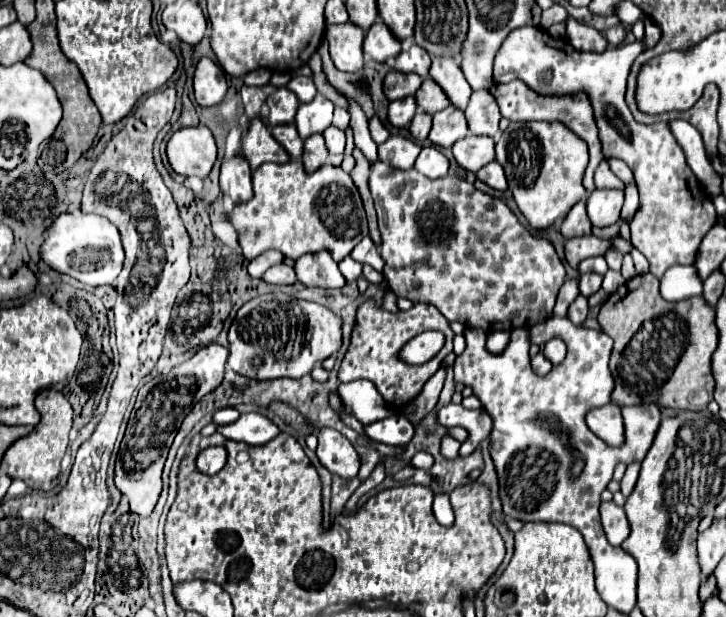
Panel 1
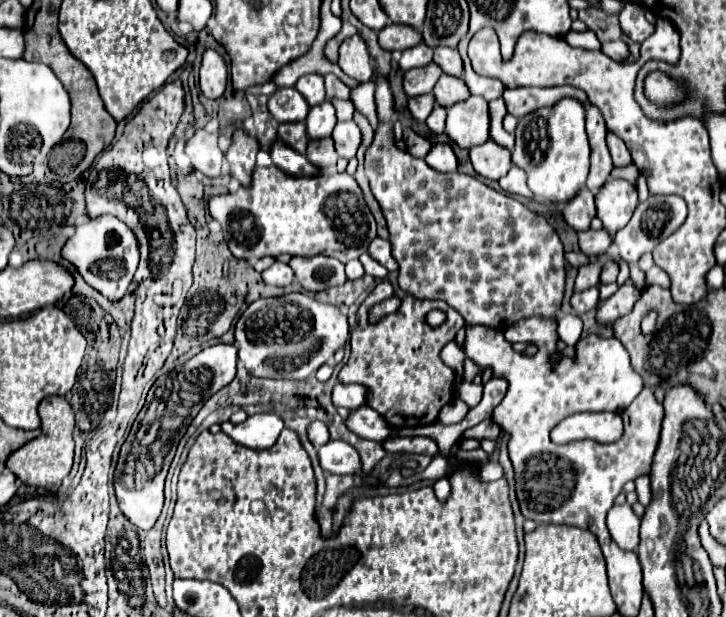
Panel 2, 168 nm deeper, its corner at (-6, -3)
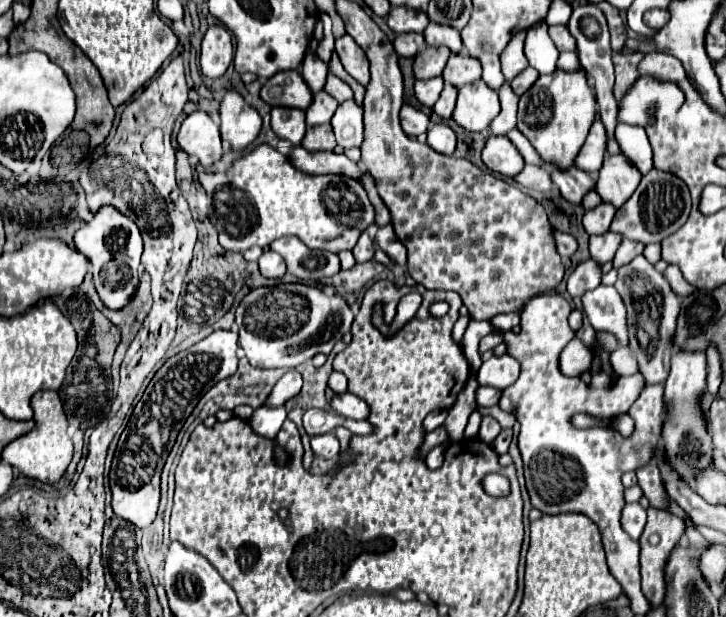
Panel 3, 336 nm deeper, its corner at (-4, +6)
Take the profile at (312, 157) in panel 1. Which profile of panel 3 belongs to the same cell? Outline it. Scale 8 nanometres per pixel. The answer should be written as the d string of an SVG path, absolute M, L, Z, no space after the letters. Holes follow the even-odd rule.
M317 125L317 127L309 127L305 133L305 139L301 143L301 147L305 147L307 151L333 151L335 149L335 135L331 125Z

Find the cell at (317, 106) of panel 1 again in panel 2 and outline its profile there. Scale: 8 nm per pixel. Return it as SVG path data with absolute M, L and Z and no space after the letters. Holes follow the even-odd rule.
M327 100L319 106L313 106L307 114L307 120L305 120L309 138L327 138L327 136L331 136L335 124L337 124L335 108Z

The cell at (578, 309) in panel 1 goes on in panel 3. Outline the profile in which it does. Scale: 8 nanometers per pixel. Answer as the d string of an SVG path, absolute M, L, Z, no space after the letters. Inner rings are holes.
M587 259L583 263L577 265L577 269L571 273L569 281L567 281L567 291L569 295L575 299L575 297L581 297L585 291L591 291L595 287L601 285L601 263L593 261L593 259Z

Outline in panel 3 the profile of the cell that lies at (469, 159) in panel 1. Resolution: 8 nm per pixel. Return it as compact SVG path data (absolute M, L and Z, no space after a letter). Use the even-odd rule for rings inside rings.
M505 135L489 137L489 141L483 149L483 161L491 171L507 175L507 177L519 175L521 167L525 165L521 153Z

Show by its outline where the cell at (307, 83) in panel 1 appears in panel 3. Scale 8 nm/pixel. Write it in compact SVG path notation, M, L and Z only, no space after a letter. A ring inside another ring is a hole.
M309 53L303 61L301 67L303 79L309 83L311 91L321 91L325 85L325 75L327 75L327 63L323 59L317 59L315 53Z

